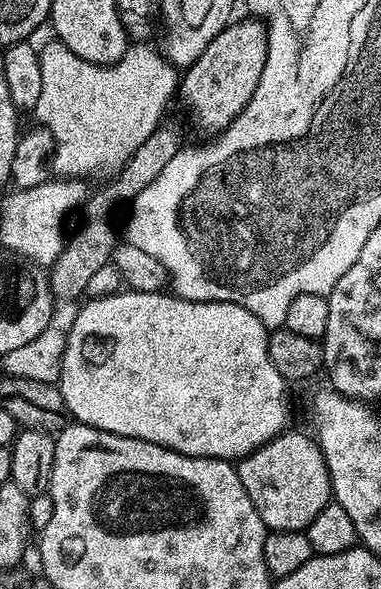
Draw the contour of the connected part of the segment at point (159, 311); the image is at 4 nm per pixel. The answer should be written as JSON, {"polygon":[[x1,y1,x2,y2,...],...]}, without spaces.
{"polygon":[[121,289,115,292,114,295,100,296,98,298,90,297,85,301,87,301,87,303,75,313,74,320,70,323,70,331,67,330,65,332,66,348,62,354,62,365,58,369,58,378,56,380,56,386,60,389,60,393,66,402,67,412,69,412,77,422,87,423,90,427,95,427,101,431,107,431,113,435,143,439,149,443,155,443,161,447,167,447,173,451,191,455,192,457,225,459,227,461,237,461,246,455,251,455,257,447,262,447,269,439,275,439,280,432,287,430,289,423,286,422,290,419,290,403,286,400,285,391,286,387,288,388,288,383,287,380,280,377,280,373,276,373,276,369,272,365,272,357,268,357,268,337,270,336,270,331,262,324,260,317,256,317,256,313,248,313,248,309,244,309,235,303,201,303,200,301,192,301,191,299,181,299,179,295,163,293,162,291,131,291,129,289]]}

